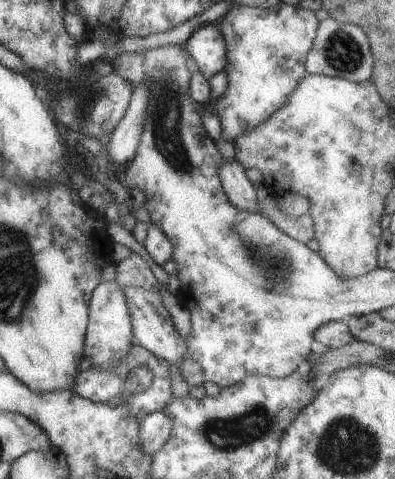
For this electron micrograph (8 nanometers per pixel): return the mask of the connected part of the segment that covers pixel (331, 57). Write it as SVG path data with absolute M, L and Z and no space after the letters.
M330 16L320 22L304 65L309 74L339 77L360 83L372 75L374 56L367 34L360 26L344 23Z

